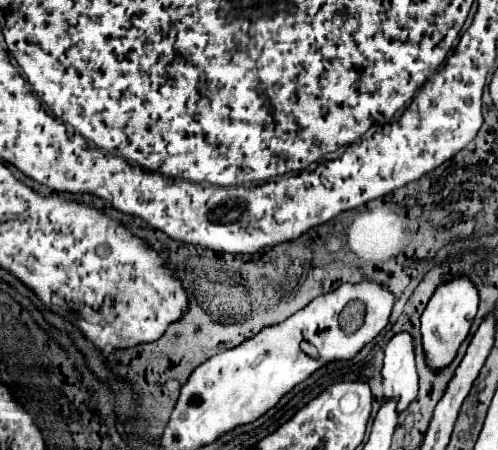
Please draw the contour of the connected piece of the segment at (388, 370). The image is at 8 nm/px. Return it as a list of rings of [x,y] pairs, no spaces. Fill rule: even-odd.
[[[397,332],[385,348],[383,366],[385,398],[397,396],[397,410],[405,410],[417,396],[417,370],[415,370],[415,346],[409,332]]]

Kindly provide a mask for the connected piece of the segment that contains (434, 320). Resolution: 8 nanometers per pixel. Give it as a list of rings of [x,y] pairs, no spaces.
[[[453,276],[451,282],[443,282],[437,286],[435,294],[431,296],[431,300],[421,316],[423,348],[427,354],[427,362],[433,370],[447,366],[455,358],[457,348],[469,334],[477,306],[479,306],[479,292],[469,276]]]

